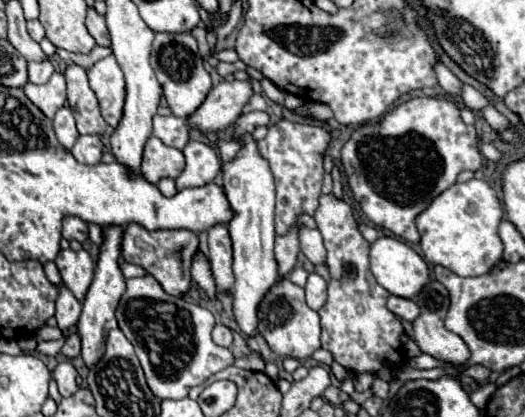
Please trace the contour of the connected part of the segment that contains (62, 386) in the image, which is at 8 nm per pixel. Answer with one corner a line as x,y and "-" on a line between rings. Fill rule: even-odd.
60,361
56,371
52,373
52,377
56,379
58,383
58,391
62,397
70,397
72,393
78,391
78,385
76,385
76,369
70,361

